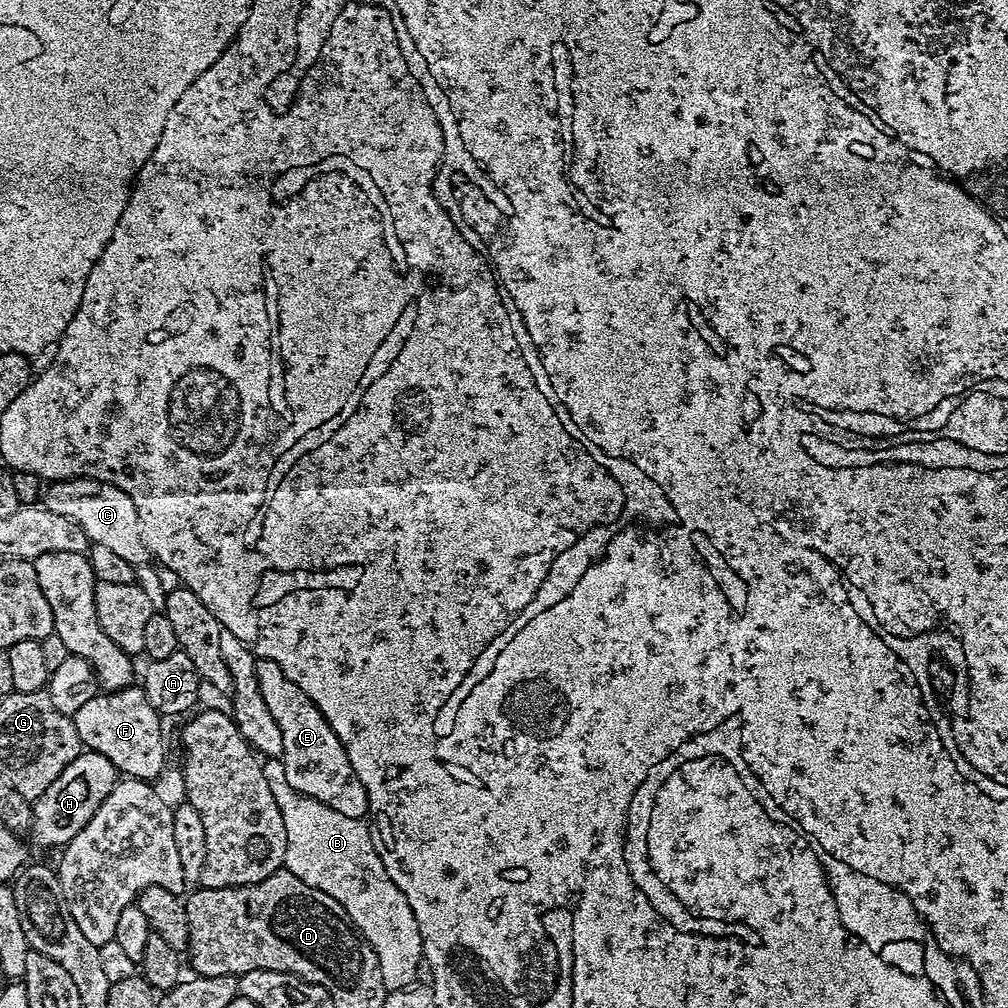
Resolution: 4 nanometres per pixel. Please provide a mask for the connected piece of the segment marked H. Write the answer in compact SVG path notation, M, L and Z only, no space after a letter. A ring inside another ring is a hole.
M81 751L78 758L70 762L62 774L50 784L49 789L33 801L30 837L42 848L64 847L86 826L119 778L118 770L105 755Z

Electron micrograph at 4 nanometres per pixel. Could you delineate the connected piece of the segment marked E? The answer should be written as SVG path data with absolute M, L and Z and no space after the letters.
M257 659L256 677L258 690L262 690L262 700L266 708L278 722L278 730L282 730L282 757L286 770L286 782L294 786L302 794L322 802L322 806L330 806L330 810L338 810L338 814L346 814L346 818L364 820L369 815L366 786L358 782L358 774L354 774L354 766L350 766L350 758L346 758L346 750L334 734L330 722L324 715L282 674L282 666L273 660Z

